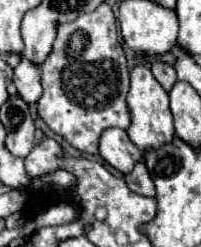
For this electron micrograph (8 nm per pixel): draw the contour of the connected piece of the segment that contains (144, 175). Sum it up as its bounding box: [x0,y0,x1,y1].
[124,161,156,197]

